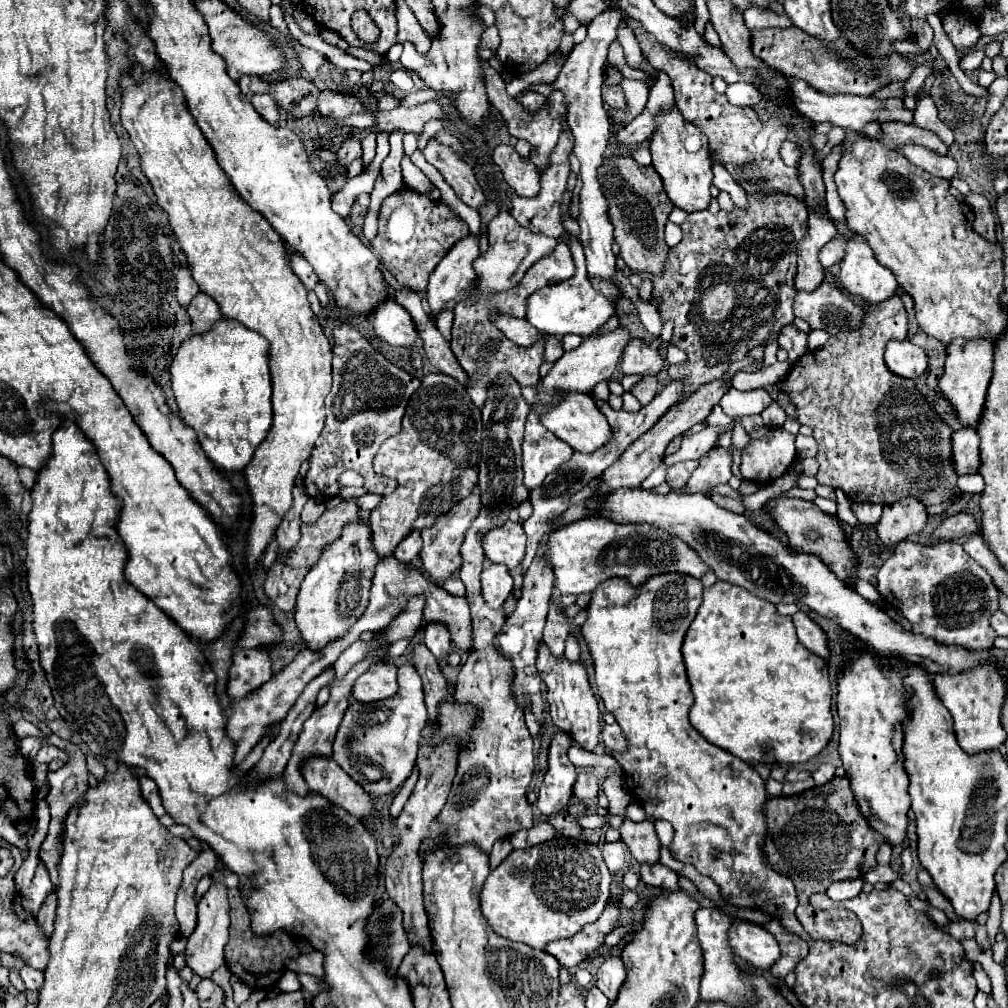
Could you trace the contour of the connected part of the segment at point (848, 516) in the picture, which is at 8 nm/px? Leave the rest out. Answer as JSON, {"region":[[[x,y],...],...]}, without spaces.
{"region":[[[836,488],[835,495],[836,500],[838,500],[838,518],[844,520],[850,526],[860,526],[858,520],[856,520],[856,516],[854,516],[854,512],[850,510],[850,500],[848,500],[848,496],[846,496],[844,490]]]}

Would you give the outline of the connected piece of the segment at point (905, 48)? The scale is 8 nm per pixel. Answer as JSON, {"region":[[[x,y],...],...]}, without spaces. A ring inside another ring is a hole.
{"region":[[[894,40],[894,42],[892,42],[892,48],[904,56],[908,53],[918,55],[924,52],[924,50],[916,46],[916,43],[909,40]]]}

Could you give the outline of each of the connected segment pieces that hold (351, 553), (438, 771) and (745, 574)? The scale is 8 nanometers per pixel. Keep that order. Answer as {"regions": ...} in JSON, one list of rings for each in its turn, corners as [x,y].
{"regions":[[[[352,522],[344,528],[342,536],[332,542],[320,556],[318,564],[306,574],[296,602],[294,620],[308,648],[324,648],[332,640],[340,640],[348,628],[364,614],[370,596],[370,584],[378,556],[372,546],[368,522]]],[[[444,742],[438,748],[430,748],[426,744],[420,744],[416,764],[420,766],[420,776],[418,776],[418,782],[416,782],[402,814],[396,820],[398,846],[394,846],[394,850],[390,852],[390,856],[386,860],[386,892],[404,912],[404,928],[408,932],[412,946],[424,944],[424,948],[428,950],[430,948],[430,930],[428,930],[428,916],[424,910],[420,844],[426,838],[432,820],[440,814],[440,810],[446,802],[446,796],[450,792],[452,778],[456,774],[456,766],[458,766],[458,748],[454,742]]],[[[618,488],[604,496],[588,498],[586,508],[590,510],[590,516],[612,518],[616,524],[654,524],[656,528],[692,546],[692,550],[710,566],[718,580],[742,586],[772,604],[806,604],[810,610],[830,618],[842,630],[860,638],[876,652],[922,664],[930,674],[962,672],[990,658],[988,652],[968,652],[960,646],[942,646],[930,638],[904,630],[882,608],[870,604],[852,586],[842,582],[818,556],[792,552],[770,532],[752,524],[744,514],[734,514],[714,504],[710,496],[688,492],[658,494],[644,488]]]]}

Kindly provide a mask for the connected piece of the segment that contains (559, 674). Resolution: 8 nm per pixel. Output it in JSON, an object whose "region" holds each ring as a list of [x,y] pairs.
{"region":[[[546,646],[540,648],[538,652],[538,672],[542,676],[542,682],[548,688],[548,704],[550,704],[550,716],[552,722],[570,734],[574,742],[580,744],[580,748],[594,752],[598,746],[598,736],[602,730],[600,724],[600,710],[598,710],[598,700],[590,688],[586,668],[580,662],[568,662],[566,658],[554,660],[550,658],[550,652]]]}

